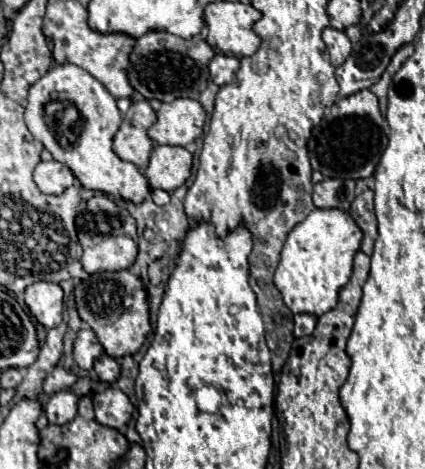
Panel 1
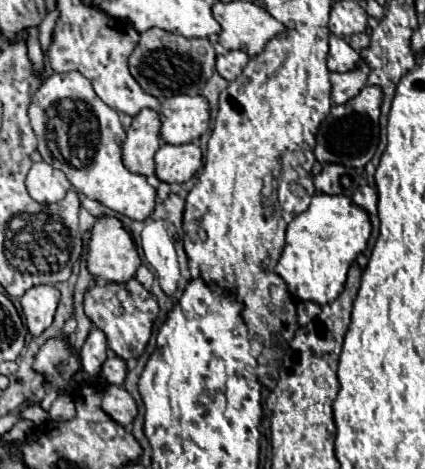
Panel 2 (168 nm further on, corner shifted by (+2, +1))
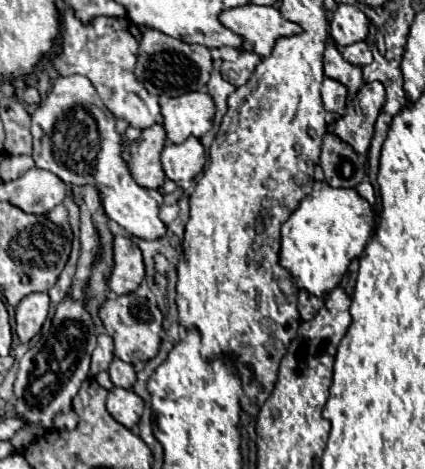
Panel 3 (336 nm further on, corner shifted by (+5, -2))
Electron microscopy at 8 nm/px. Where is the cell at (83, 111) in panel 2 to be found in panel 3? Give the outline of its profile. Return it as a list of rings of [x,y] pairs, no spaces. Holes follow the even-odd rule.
[[[83,75],[57,77],[53,89],[31,115],[33,159],[35,165],[55,173],[67,185],[93,185],[99,191],[105,213],[127,233],[143,239],[165,235],[165,223],[157,217],[163,195],[133,181],[123,161],[121,135],[115,129],[115,117],[99,99],[91,81]]]

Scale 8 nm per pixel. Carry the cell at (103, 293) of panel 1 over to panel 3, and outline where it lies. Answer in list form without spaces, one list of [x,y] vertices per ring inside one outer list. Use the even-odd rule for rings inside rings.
[[[137,293],[127,295],[109,295],[107,301],[99,307],[99,317],[103,321],[103,327],[107,329],[107,335],[113,337],[115,343],[115,357],[119,357],[125,363],[145,363],[151,357],[157,355],[159,343],[161,343],[161,321],[163,315],[155,303],[149,299],[139,297]]]

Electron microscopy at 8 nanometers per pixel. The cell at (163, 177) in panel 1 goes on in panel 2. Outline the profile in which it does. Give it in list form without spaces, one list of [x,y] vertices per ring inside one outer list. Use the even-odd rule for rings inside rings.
[[[164,144],[156,152],[156,176],[168,184],[190,180],[202,166],[202,152],[196,144]]]

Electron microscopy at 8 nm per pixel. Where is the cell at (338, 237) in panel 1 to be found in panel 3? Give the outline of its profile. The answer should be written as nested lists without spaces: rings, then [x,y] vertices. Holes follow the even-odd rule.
[[[319,181],[281,227],[279,265],[293,275],[299,289],[325,297],[341,283],[349,263],[363,255],[371,233],[371,207],[355,189],[333,189]]]

